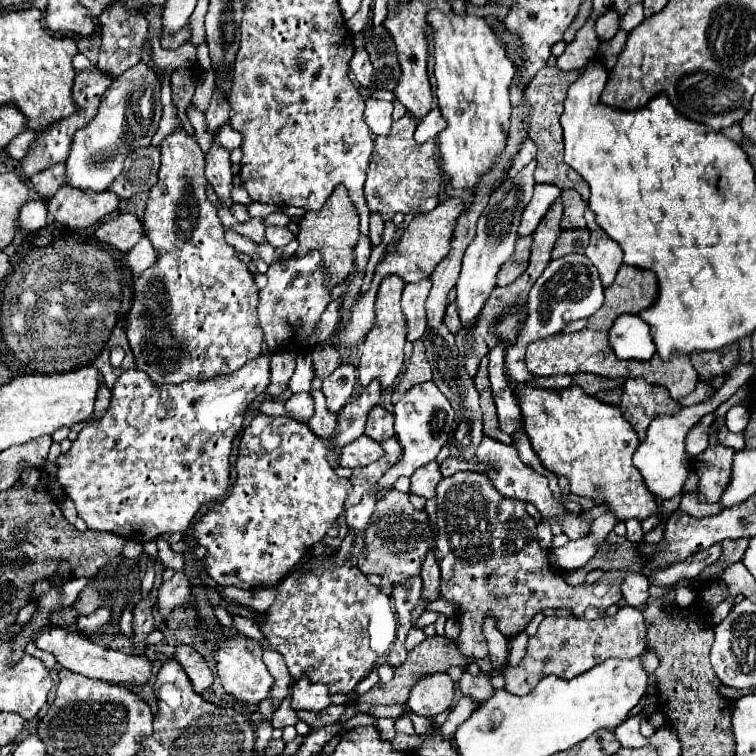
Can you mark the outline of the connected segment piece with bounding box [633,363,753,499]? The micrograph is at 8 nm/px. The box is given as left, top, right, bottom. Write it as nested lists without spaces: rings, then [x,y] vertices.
[[[745,363],[735,367],[727,377],[725,377],[725,385],[721,389],[715,391],[715,395],[703,403],[691,405],[691,407],[683,407],[681,411],[673,413],[673,415],[665,415],[665,417],[657,417],[651,421],[649,429],[647,429],[647,437],[639,443],[635,455],[633,455],[633,465],[639,469],[639,473],[643,475],[643,481],[647,485],[647,489],[651,489],[653,495],[659,495],[663,499],[671,499],[675,495],[679,495],[683,491],[683,483],[691,471],[689,465],[685,465],[687,459],[687,451],[685,451],[685,435],[687,431],[705,415],[715,411],[721,403],[725,403],[741,385],[749,383],[753,379],[753,363]]]

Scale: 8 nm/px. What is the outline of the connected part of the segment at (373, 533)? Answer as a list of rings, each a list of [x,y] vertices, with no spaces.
[[[389,489],[375,505],[375,513],[365,529],[365,547],[359,555],[357,567],[363,575],[387,577],[391,585],[401,585],[403,581],[421,575],[421,563],[433,549],[433,527],[425,509],[415,509],[407,493]]]

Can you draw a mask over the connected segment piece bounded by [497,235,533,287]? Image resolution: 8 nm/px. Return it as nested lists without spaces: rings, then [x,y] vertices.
[[[531,235],[517,239],[515,253],[513,253],[513,257],[501,267],[497,285],[501,285],[501,287],[511,285],[511,283],[527,269],[527,265],[529,265],[529,253],[531,253],[531,243],[533,243],[533,237],[531,237]]]

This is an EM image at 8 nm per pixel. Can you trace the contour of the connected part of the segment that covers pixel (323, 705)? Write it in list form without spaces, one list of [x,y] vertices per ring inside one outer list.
[[[303,677],[301,681],[297,681],[293,685],[293,693],[291,693],[291,707],[295,711],[313,711],[319,713],[323,709],[327,709],[331,705],[331,695],[327,691],[325,685],[313,685],[307,677]]]

